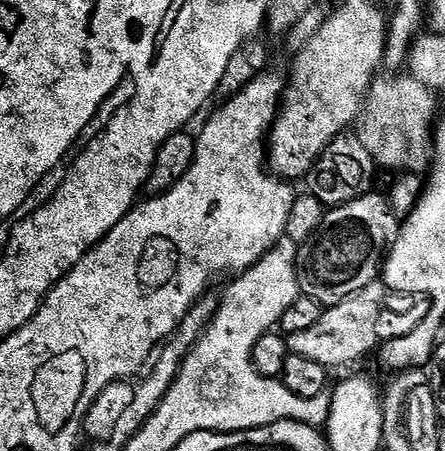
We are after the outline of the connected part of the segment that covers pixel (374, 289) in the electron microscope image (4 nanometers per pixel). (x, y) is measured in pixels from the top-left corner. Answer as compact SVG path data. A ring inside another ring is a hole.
M379 281L365 285L365 289L357 293L349 293L349 297L339 303L330 304L317 325L286 336L288 352L297 357L310 357L317 361L317 365L325 365L328 369L343 367L346 363L365 358L375 346L375 350L380 346L379 318L383 315L383 302L387 298L389 292Z

